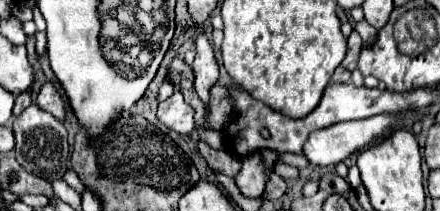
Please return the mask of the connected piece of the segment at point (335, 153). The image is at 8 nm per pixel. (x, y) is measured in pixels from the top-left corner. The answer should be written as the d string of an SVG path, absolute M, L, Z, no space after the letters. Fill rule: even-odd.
M374 116L366 120L340 122L310 134L304 144L304 156L312 166L334 166L348 158L358 148L364 148L374 138L390 130L394 116Z

